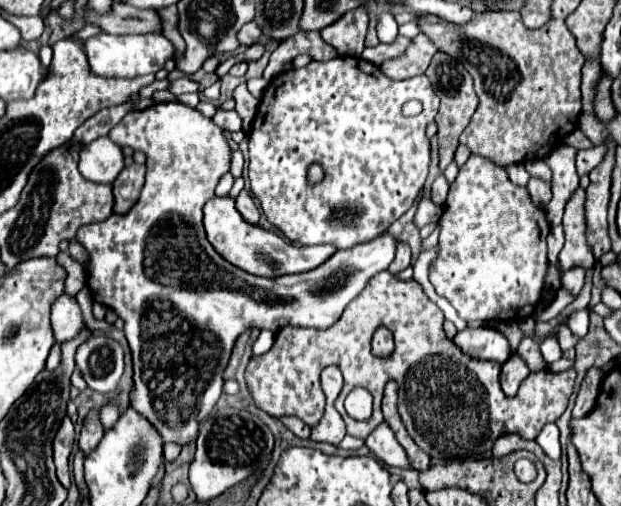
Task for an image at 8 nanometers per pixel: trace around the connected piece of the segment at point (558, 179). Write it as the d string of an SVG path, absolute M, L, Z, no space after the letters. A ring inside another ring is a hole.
M561 145L559 149L555 149L545 159L547 165L553 169L553 181L551 181L553 183L553 199L545 207L545 213L547 213L547 219L549 219L551 225L561 225L565 203L569 201L571 193L579 185L575 157L577 157L577 149L575 147Z

